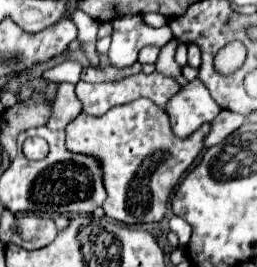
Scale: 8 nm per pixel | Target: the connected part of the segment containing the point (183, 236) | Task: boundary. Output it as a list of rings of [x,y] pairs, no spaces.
[[[173,216],[169,222],[169,228],[179,236],[179,248],[187,248],[191,240],[191,226],[183,218]]]

